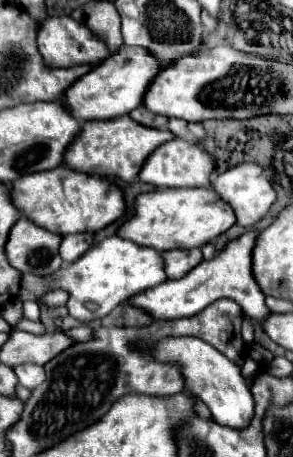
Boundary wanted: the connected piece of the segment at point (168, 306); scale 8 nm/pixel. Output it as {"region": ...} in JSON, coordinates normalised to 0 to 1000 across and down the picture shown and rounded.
{"region":[[[840,510],[805,527],[778,532],[758,554],[744,554],[724,571],[689,571],[621,611],[573,611],[573,619],[546,619],[519,637],[491,637],[491,646],[464,646],[444,654],[451,667],[498,676],[532,698],[608,698],[608,694],[655,694],[683,685],[696,672],[730,663],[737,654],[785,650],[853,689],[867,702],[887,707],[901,689],[915,689],[915,672],[901,663],[901,641],[874,632],[874,615],[860,611],[860,540],[867,540],[874,510]]]}

